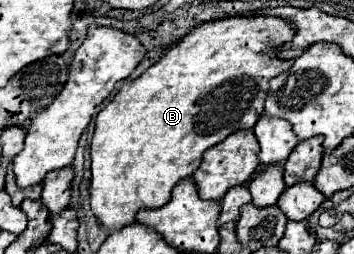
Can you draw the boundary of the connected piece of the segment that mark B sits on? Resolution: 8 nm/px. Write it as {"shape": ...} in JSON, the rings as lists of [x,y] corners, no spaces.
{"shape":[[[232,16],[204,22],[188,32],[178,44],[172,44],[142,76],[126,82],[114,100],[98,112],[90,144],[92,178],[88,200],[98,224],[104,230],[114,232],[130,226],[136,220],[138,210],[168,204],[174,184],[198,170],[204,150],[222,142],[236,130],[252,128],[262,114],[264,92],[268,92],[270,78],[290,68],[290,62],[282,62],[274,52],[278,44],[292,36],[294,28],[286,20],[272,16]]]}

